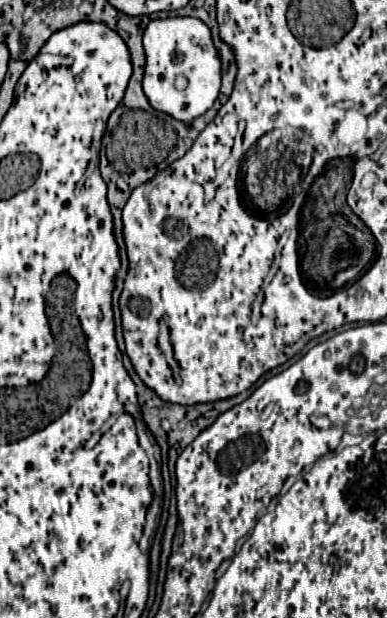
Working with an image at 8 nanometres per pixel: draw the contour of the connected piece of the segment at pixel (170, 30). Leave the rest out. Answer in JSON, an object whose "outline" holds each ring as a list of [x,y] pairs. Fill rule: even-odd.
{"outline":[[[167,16],[167,18],[151,20],[143,34],[143,46],[145,46],[145,54],[147,54],[143,90],[145,90],[145,96],[149,98],[149,104],[155,110],[161,110],[161,112],[173,116],[175,120],[189,122],[189,120],[205,114],[213,106],[213,102],[219,96],[219,88],[221,88],[221,56],[213,44],[211,30],[203,20],[193,18],[193,16]],[[181,78],[185,80],[183,86],[179,86]]]}

